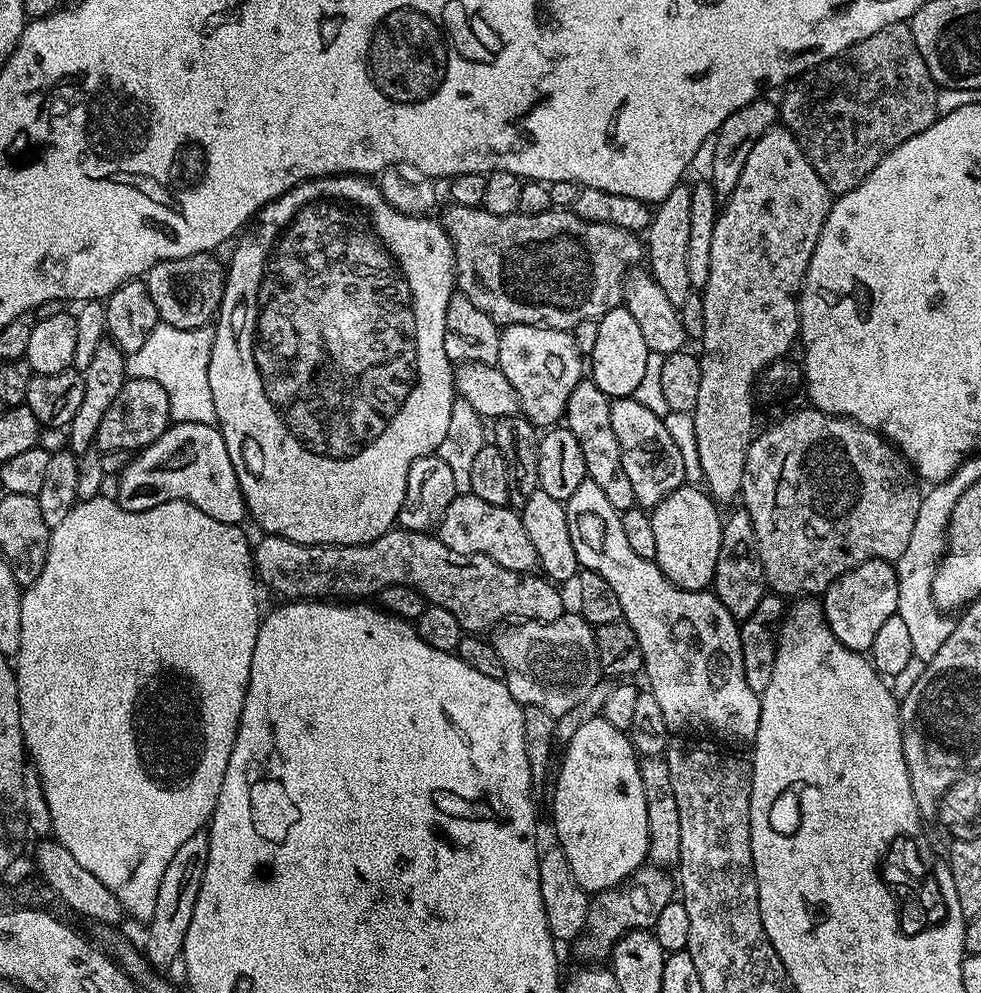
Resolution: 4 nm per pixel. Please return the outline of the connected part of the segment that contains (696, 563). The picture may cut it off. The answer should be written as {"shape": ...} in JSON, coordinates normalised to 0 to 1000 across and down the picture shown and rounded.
{"shape":[[[698,489],[687,493],[669,511],[664,513],[665,529],[667,530],[668,568],[675,578],[689,592],[697,592],[700,596],[717,596],[725,589],[728,574],[732,566],[732,554],[736,550],[736,519],[730,514],[731,507],[714,489]]]}

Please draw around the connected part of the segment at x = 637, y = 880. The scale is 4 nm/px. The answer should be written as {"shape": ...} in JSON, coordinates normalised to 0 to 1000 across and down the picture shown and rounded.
{"shape":[[[657,872],[632,890],[609,898],[602,903],[597,920],[597,933],[588,941],[582,952],[583,959],[596,972],[608,973],[619,968],[624,961],[624,954],[635,945],[638,939],[668,936],[671,920],[687,905],[687,886],[676,874]]]}

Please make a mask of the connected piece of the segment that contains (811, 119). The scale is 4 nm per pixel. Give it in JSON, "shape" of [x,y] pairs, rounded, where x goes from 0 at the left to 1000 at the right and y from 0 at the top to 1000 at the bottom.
{"shape":[[[929,23],[904,24],[902,28],[895,30],[895,34],[887,34],[887,38],[879,38],[879,42],[858,50],[858,54],[854,54],[850,58],[839,60],[833,68],[827,68],[824,73],[820,73],[806,82],[798,90],[799,98],[794,98],[793,121],[798,128],[803,130],[803,134],[813,143],[813,147],[818,147],[826,167],[830,167],[834,179],[838,179],[838,183],[842,183],[842,187],[848,193],[849,198],[861,197],[866,191],[871,191],[871,187],[875,187],[883,180],[887,171],[891,171],[891,167],[895,167],[895,163],[899,163],[899,159],[903,159],[903,155],[907,155],[912,149],[919,147],[919,143],[932,139],[932,135],[940,135],[940,131],[944,131],[956,120],[954,112],[955,92],[954,81],[948,75],[940,54],[936,54],[936,46],[932,42]]]}

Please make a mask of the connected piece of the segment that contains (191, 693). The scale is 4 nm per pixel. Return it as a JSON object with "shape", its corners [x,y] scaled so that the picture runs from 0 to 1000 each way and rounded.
{"shape":[[[110,497],[92,502],[88,505],[88,508],[89,510],[73,512],[67,523],[64,526],[59,526],[59,530],[52,533],[49,542],[47,570],[43,570],[43,578],[39,578],[39,586],[24,592],[24,601],[22,602],[22,651],[18,651],[14,662],[18,707],[20,708],[20,730],[24,740],[24,752],[31,762],[32,772],[36,773],[41,780],[41,791],[47,804],[47,812],[51,814],[52,841],[60,850],[67,852],[67,856],[71,856],[71,860],[75,860],[75,864],[83,872],[88,876],[92,876],[92,880],[96,880],[96,884],[100,884],[100,888],[104,888],[104,892],[108,892],[108,896],[112,896],[112,900],[116,900],[116,904],[120,904],[120,908],[124,908],[127,919],[131,923],[136,922],[137,925],[143,926],[143,928],[149,928],[157,920],[157,912],[161,905],[161,892],[165,889],[165,880],[169,880],[169,872],[173,872],[173,864],[177,864],[177,859],[186,853],[186,848],[190,848],[190,844],[198,844],[198,840],[205,838],[209,831],[215,827],[216,818],[222,808],[222,800],[226,796],[226,783],[230,783],[230,771],[234,767],[234,759],[239,755],[241,736],[245,730],[245,720],[247,719],[247,711],[253,694],[255,667],[259,663],[259,647],[263,642],[263,634],[267,623],[265,608],[261,605],[263,584],[259,579],[257,566],[259,552],[255,544],[253,548],[253,540],[248,536],[250,533],[246,529],[222,526],[222,522],[214,522],[214,518],[206,518],[206,514],[195,511],[188,504],[174,504],[165,510],[157,510],[153,514],[145,514],[144,516],[128,514]]]}

